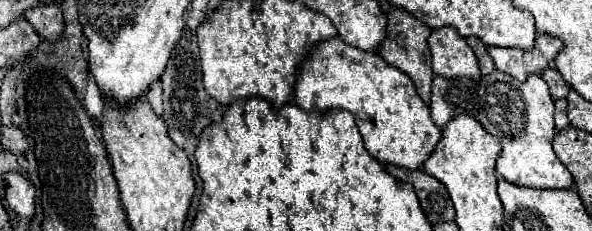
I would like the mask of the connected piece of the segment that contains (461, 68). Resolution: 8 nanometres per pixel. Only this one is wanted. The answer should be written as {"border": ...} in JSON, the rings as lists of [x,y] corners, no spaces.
{"border":[[[454,27],[432,29],[432,35],[428,37],[428,47],[432,53],[432,71],[436,75],[468,75],[470,79],[480,77],[474,51]]]}

